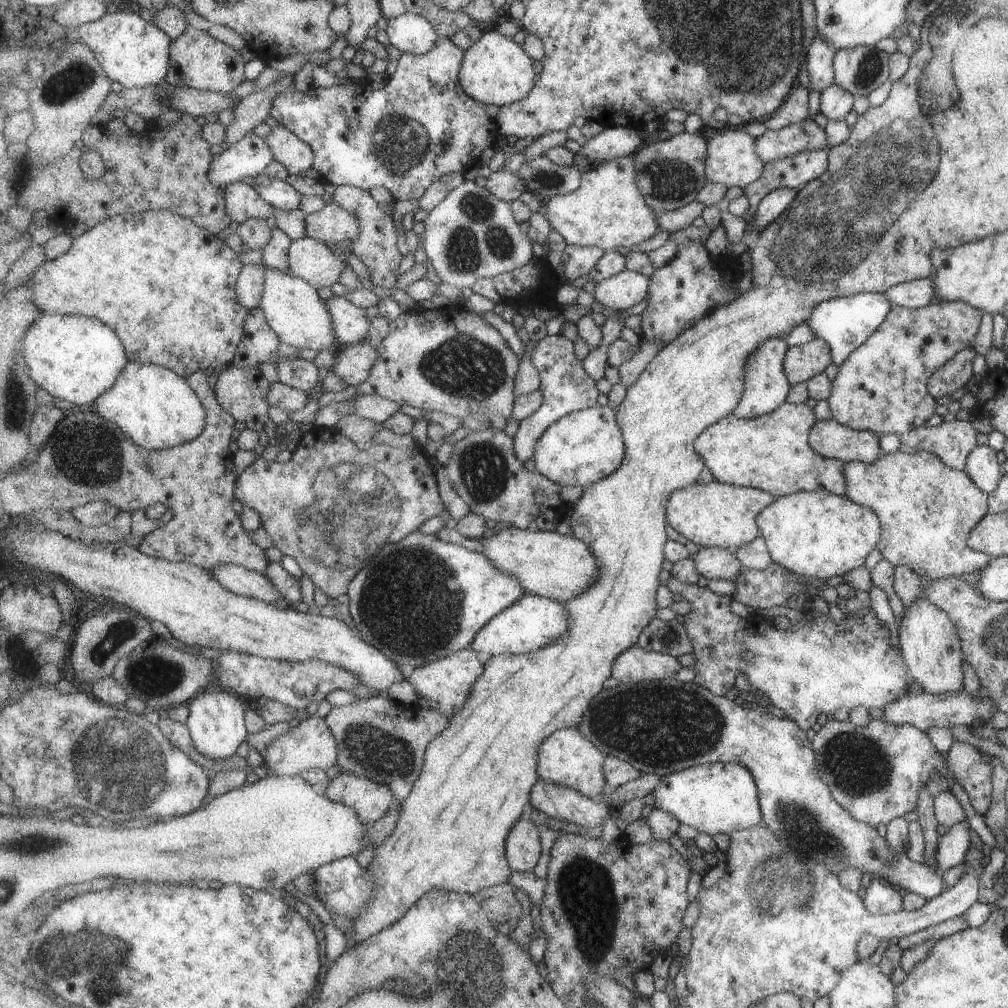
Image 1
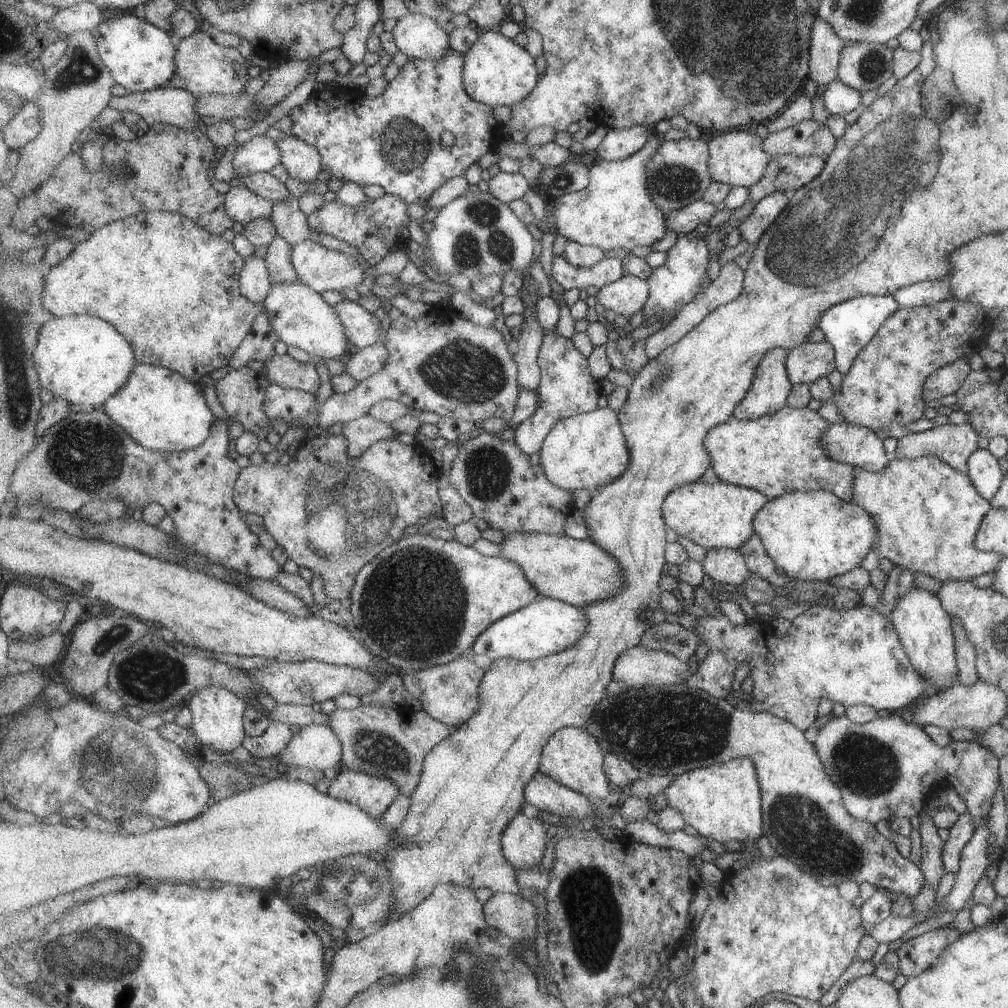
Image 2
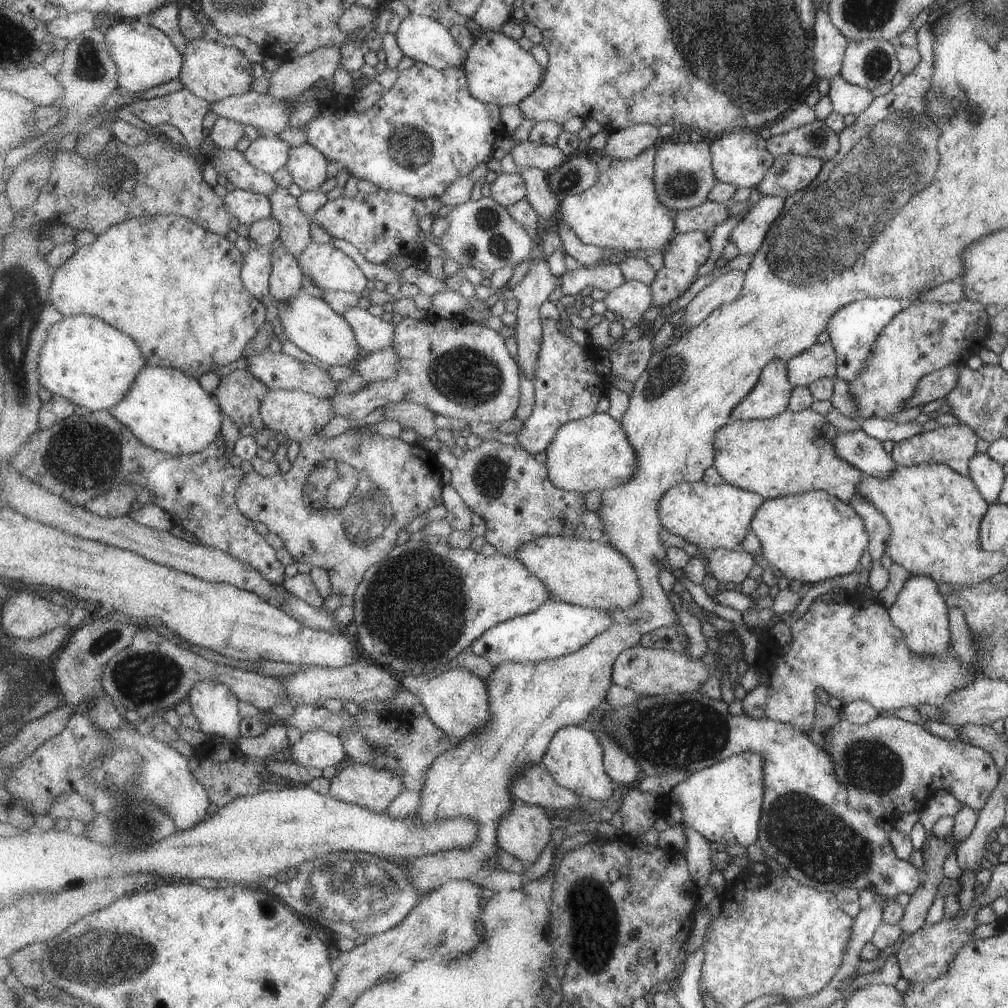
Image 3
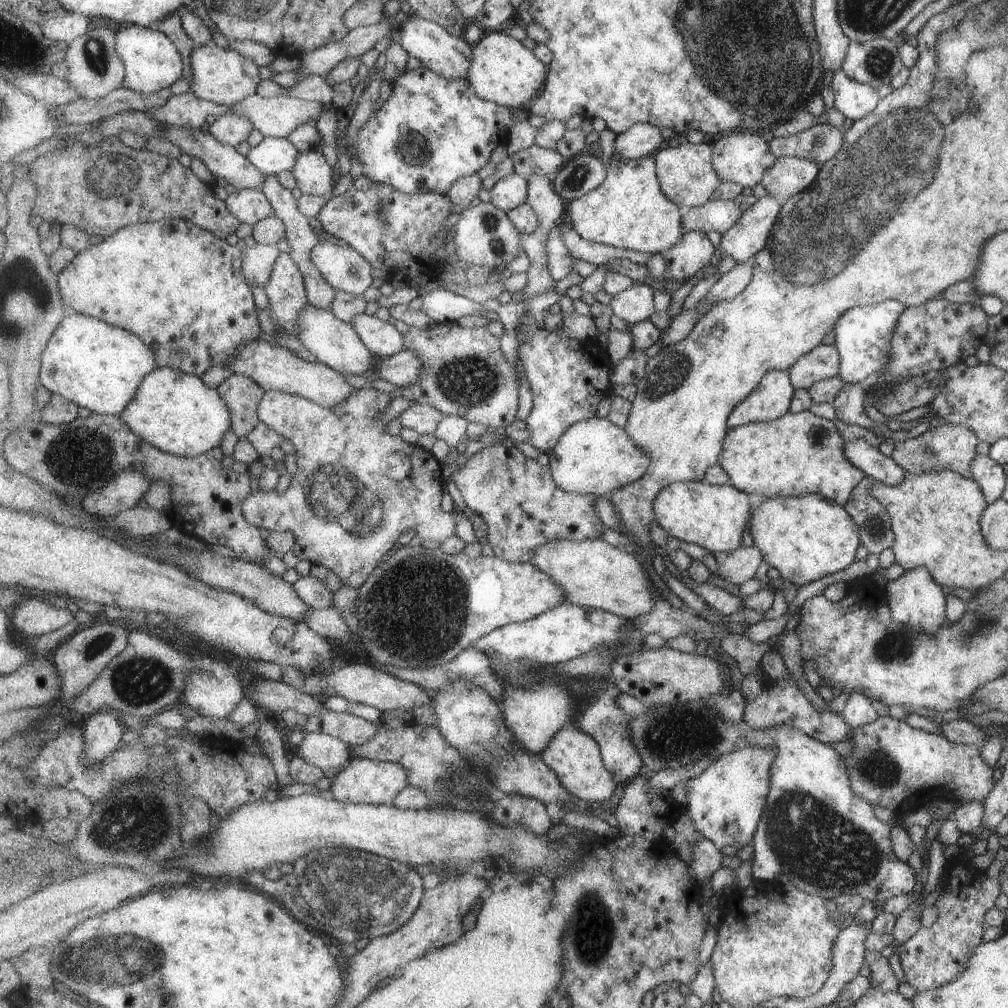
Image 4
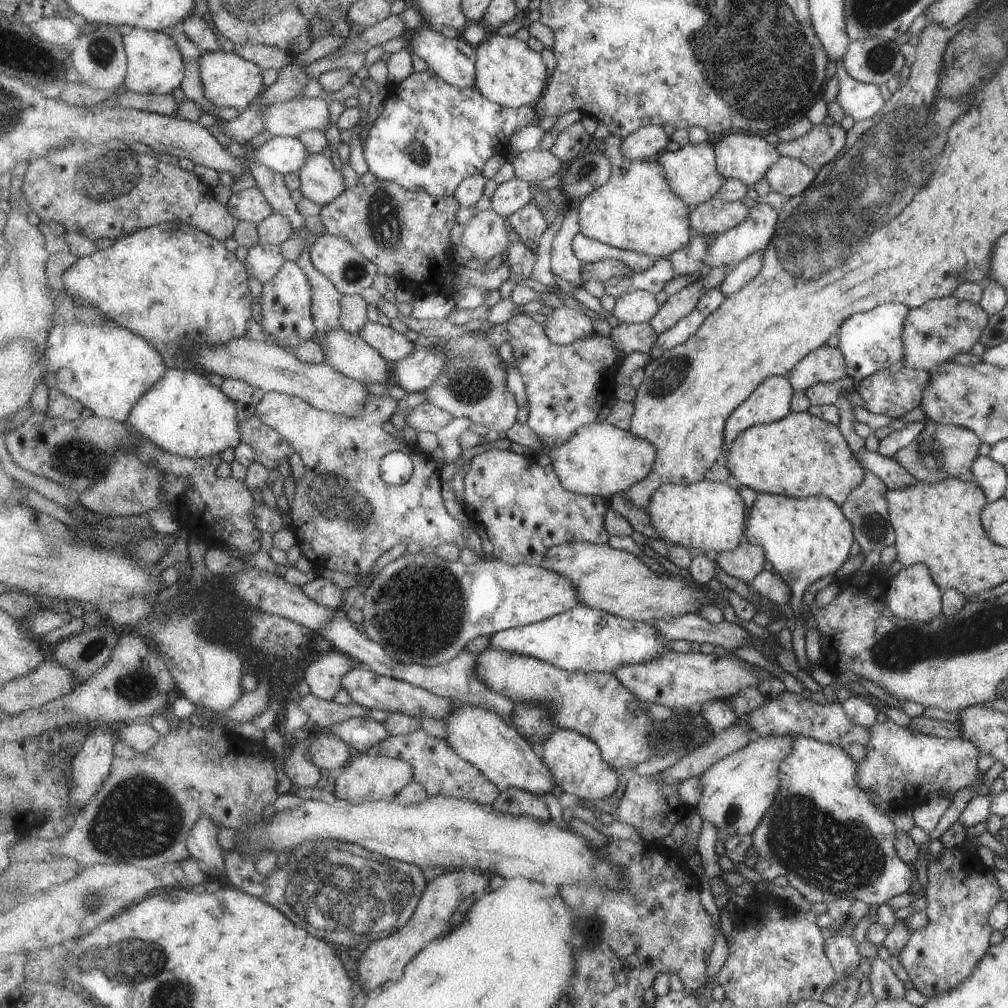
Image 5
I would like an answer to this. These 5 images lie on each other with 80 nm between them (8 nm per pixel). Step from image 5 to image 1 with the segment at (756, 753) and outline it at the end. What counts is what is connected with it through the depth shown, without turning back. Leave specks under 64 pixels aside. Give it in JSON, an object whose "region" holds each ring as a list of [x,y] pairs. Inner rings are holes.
{"region":[[[717,761],[716,763],[697,765],[665,775],[662,777],[659,786],[654,790],[653,797],[656,802],[654,808],[669,811],[682,823],[688,824],[697,831],[708,835],[717,836],[717,834],[721,833],[732,835],[736,830],[748,829],[761,824],[765,826],[759,800],[758,784],[754,773],[741,763]]]}

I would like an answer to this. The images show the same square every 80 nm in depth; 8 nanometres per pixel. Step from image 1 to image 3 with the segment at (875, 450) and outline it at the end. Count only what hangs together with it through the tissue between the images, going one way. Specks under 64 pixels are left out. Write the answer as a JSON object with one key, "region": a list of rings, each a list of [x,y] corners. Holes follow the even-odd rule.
{"region":[[[861,429],[838,431],[833,443],[835,452],[863,475],[882,481],[896,469],[894,460],[883,450],[881,442],[869,437]]]}

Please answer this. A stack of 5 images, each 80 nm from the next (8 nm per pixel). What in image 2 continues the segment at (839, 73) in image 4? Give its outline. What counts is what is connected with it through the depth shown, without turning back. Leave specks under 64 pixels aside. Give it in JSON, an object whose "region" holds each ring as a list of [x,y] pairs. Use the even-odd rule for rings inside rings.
{"region":[[[835,77],[826,86],[823,96],[823,104],[830,115],[845,116],[853,109],[860,110],[861,93],[849,85],[843,84]]]}

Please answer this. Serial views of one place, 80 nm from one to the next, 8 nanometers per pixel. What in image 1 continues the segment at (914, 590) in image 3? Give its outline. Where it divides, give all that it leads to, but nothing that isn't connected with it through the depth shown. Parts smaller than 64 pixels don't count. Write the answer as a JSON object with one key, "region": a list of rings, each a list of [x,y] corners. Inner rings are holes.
{"region":[[[915,599],[902,611],[903,616],[897,624],[898,644],[911,680],[930,695],[954,693],[961,689],[961,640],[948,614],[925,599]]]}

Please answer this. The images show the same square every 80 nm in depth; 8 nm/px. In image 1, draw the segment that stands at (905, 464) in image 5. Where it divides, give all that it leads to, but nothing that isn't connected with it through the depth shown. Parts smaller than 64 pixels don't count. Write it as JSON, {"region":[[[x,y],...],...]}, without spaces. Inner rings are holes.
{"region":[[[969,421],[942,422],[935,427],[915,427],[898,435],[898,450],[913,454],[930,452],[950,469],[963,471],[966,456],[975,448],[975,430]]]}

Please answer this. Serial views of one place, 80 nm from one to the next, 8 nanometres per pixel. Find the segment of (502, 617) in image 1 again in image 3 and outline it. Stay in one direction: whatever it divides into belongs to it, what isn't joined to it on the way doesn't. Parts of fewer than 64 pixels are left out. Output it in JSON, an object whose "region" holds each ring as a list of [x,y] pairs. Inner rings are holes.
{"region":[[[549,599],[535,612],[509,619],[485,632],[470,646],[479,656],[488,658],[494,667],[505,661],[541,662],[547,658],[561,658],[586,647],[597,635],[612,627],[609,611],[582,607],[558,599]]]}

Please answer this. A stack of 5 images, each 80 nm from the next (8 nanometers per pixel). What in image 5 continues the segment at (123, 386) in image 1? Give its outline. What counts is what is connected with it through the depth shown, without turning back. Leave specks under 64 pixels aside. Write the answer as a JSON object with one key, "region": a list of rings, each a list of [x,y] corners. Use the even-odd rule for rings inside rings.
{"region":[[[169,369],[151,390],[148,390],[133,407],[127,420],[129,426],[140,436],[149,439],[157,447],[182,457],[201,458],[221,454],[227,448],[234,450],[242,442],[242,425],[238,417],[238,405],[222,387],[209,382],[205,372]]]}

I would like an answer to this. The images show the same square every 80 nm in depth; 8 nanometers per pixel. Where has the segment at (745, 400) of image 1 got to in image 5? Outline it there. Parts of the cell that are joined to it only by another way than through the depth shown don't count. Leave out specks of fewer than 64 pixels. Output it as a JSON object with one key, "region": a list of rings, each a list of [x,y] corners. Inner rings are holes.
{"region":[[[768,376],[727,419],[725,452],[729,452],[732,444],[748,428],[773,423],[790,414],[790,400],[794,391],[787,378]]]}

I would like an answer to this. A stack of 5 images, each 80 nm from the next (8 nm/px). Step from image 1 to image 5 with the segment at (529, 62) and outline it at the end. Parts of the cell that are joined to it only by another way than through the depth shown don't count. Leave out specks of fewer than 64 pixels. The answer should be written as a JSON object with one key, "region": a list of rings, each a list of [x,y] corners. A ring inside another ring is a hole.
{"region":[[[495,31],[477,49],[476,86],[491,102],[515,108],[537,104],[550,81],[549,68],[539,52],[514,35],[501,36]]]}

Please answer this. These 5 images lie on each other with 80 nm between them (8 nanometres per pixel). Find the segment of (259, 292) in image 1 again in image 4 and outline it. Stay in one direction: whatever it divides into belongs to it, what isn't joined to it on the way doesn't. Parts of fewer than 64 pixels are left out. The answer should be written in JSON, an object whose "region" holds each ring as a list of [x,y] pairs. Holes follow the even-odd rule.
{"region":[[[249,243],[243,250],[243,270],[250,285],[266,288],[275,263],[283,253],[281,245],[262,245]]]}

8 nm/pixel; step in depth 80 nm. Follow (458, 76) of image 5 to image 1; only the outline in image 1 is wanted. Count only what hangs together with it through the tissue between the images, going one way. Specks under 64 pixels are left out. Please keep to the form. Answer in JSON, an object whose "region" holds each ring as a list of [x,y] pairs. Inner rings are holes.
{"region":[[[409,12],[389,19],[385,30],[396,53],[426,55],[441,38],[438,29],[428,18]]]}

